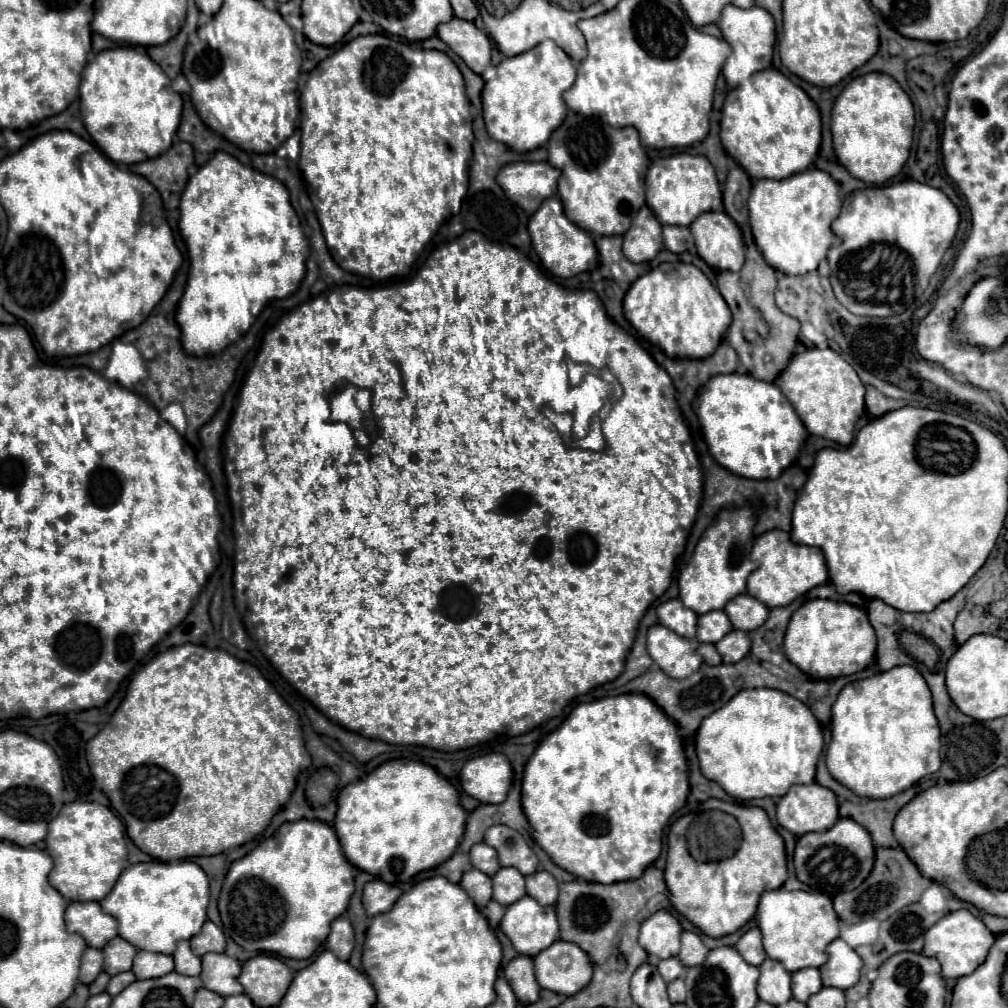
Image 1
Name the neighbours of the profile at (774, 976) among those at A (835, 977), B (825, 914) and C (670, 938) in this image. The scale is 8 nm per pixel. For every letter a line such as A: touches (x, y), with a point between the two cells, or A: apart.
A: apart
B: touches (781, 963)
C: apart

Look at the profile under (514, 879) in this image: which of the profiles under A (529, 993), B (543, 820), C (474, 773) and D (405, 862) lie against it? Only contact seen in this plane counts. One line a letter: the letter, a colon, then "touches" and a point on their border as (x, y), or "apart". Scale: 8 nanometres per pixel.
A: apart
B: apart
C: apart
D: apart

